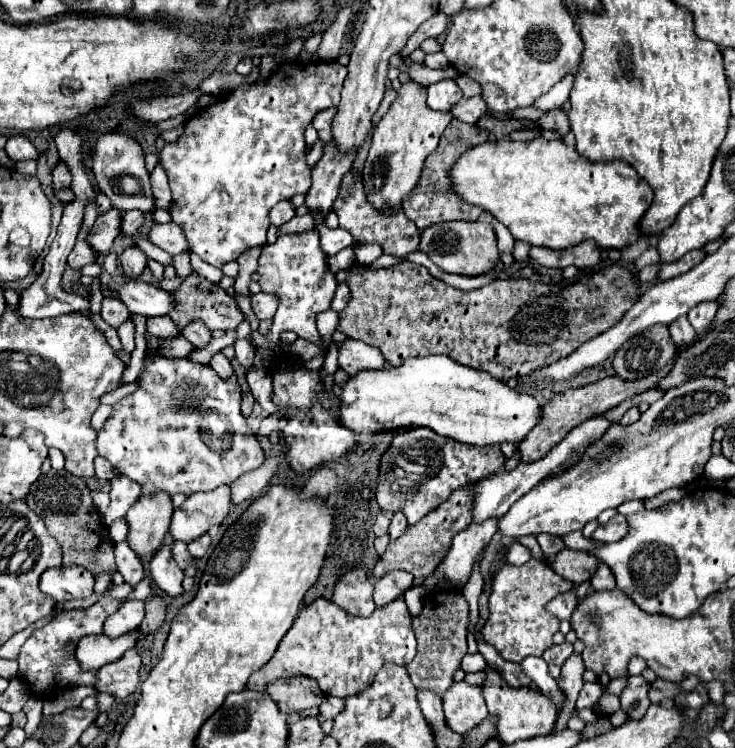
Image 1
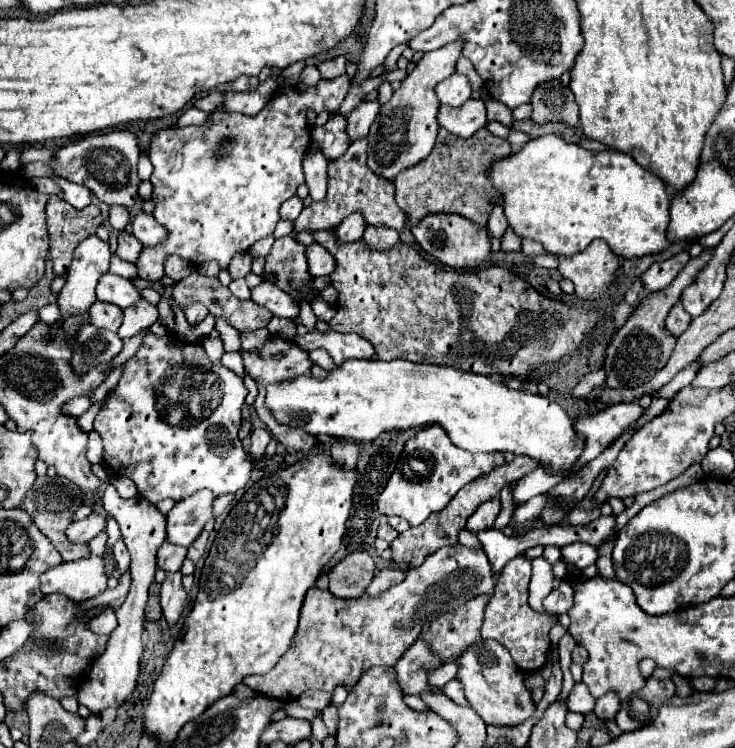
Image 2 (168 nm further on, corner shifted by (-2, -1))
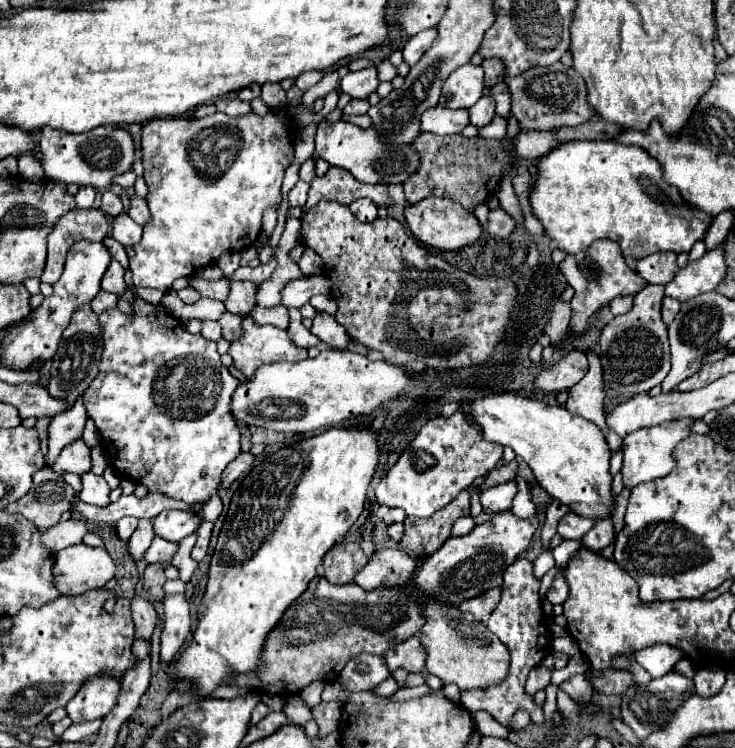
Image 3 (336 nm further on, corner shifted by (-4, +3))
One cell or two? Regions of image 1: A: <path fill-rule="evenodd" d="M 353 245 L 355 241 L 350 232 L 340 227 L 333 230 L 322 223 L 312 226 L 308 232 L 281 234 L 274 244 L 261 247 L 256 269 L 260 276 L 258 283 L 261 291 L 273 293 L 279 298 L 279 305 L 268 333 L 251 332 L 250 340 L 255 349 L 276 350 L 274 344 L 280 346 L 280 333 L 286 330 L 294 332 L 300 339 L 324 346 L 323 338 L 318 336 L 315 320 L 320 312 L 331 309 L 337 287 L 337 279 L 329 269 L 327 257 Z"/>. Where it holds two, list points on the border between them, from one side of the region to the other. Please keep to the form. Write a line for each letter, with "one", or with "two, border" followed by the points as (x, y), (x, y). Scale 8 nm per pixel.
A: two, border (317, 226), (319, 247), (326, 257)

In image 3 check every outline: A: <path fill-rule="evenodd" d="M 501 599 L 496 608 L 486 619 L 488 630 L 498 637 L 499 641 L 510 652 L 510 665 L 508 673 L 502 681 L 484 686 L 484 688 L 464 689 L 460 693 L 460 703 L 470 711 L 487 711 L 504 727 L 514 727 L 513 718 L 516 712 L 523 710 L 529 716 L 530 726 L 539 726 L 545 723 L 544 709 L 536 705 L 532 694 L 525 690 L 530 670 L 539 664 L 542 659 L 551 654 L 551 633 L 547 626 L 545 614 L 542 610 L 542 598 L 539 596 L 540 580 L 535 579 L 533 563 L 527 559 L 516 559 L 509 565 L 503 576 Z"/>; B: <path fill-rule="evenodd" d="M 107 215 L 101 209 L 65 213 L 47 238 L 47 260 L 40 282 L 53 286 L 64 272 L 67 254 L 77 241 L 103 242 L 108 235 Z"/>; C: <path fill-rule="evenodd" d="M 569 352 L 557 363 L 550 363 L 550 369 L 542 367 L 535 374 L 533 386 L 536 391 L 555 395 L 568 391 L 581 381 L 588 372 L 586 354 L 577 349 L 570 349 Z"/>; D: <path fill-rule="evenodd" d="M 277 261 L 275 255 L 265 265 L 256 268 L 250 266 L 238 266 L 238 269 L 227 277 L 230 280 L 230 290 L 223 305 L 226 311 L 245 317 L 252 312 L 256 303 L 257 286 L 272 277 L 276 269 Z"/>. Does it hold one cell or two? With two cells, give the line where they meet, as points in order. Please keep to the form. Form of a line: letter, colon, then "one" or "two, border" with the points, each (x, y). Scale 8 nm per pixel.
A: one
B: one
C: one
D: two, border (230, 281), (246, 279), (257, 285)

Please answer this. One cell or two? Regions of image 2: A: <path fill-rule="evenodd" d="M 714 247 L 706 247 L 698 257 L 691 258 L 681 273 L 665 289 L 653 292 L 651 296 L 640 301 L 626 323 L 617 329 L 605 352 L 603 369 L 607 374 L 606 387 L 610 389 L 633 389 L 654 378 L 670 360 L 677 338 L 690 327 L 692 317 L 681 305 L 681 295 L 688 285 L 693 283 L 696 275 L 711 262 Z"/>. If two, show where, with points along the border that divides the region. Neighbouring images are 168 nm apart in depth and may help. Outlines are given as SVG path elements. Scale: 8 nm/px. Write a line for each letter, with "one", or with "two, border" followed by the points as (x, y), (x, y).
A: two, border (680, 302), (667, 313), (665, 318), (667, 330), (676, 338)

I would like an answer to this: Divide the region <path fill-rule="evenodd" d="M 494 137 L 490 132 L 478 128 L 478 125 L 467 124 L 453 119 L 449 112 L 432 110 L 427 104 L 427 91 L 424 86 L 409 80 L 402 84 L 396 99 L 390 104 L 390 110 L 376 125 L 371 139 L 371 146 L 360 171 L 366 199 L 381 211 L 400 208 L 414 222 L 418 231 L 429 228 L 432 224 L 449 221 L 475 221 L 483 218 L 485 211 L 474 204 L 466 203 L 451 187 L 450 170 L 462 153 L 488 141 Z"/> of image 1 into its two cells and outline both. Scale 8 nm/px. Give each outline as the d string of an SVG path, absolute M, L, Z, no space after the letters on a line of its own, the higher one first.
M414 80L402 84L396 99L390 104L390 110L376 125L360 171L366 199L381 211L400 208L402 199L417 188L424 161L436 150L444 129L452 120L449 112L432 110L428 106L424 86Z
M453 119L448 124L448 127L442 133L438 147L424 161L417 188L414 188L414 191L406 196L405 199L402 199L402 204L400 205L400 209L404 211L409 220L414 222L418 231L441 222L475 221L483 218L485 214L483 208L466 203L457 192L454 192L453 187L451 187L450 170L455 161L462 157L462 153L493 140L494 137L490 132L478 128L478 125L467 124L456 119Z

